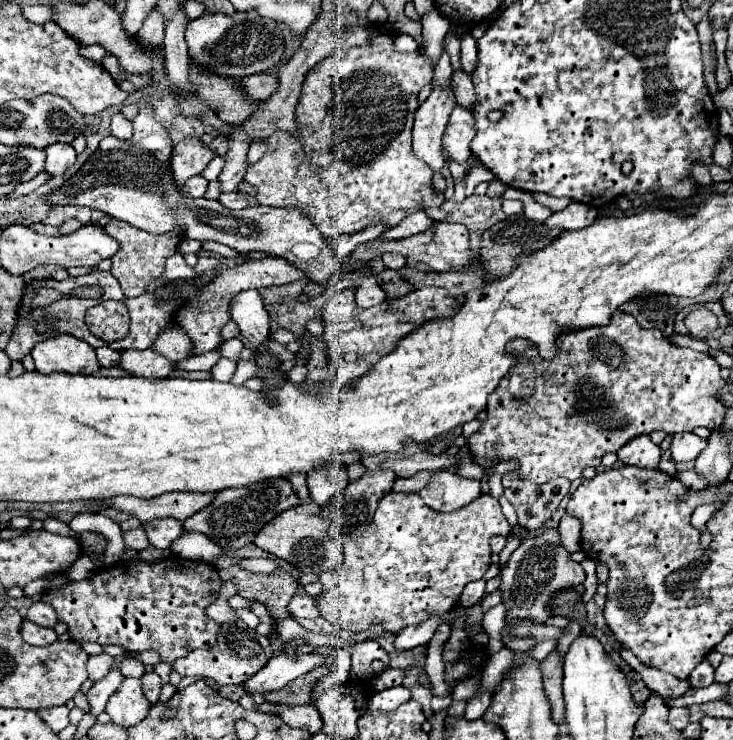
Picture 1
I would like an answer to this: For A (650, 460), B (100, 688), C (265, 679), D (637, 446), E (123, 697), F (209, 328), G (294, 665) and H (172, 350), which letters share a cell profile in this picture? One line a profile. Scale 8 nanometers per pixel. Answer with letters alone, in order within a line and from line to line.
A D
B
C G
E
F
H

